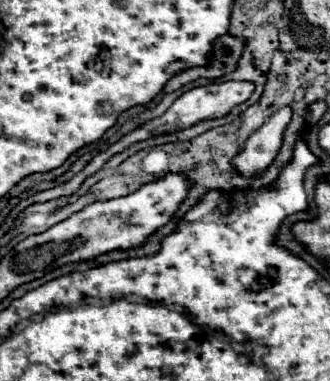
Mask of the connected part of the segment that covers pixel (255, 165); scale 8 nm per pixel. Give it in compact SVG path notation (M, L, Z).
M285 106L277 110L255 134L251 134L251 138L247 138L243 150L231 160L239 174L251 178L263 174L271 166L279 146L283 144L283 130L287 128L291 116L293 110Z

